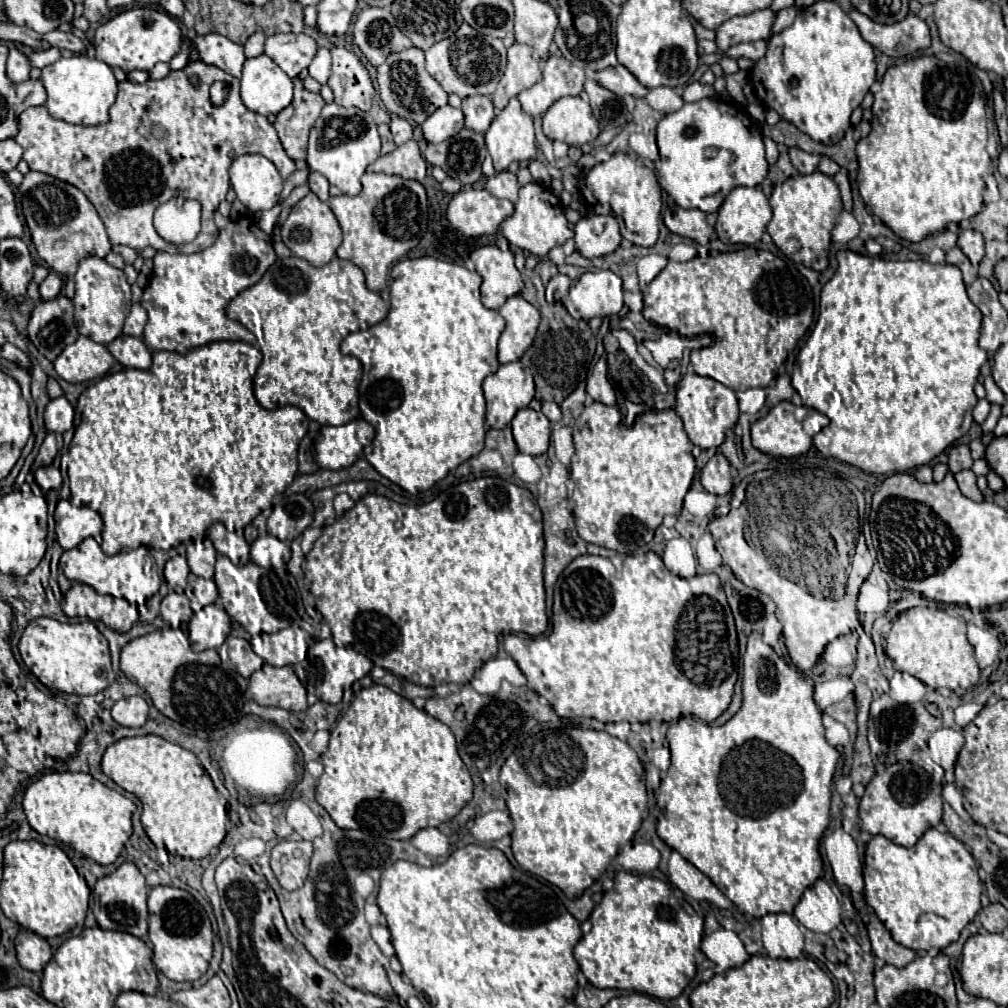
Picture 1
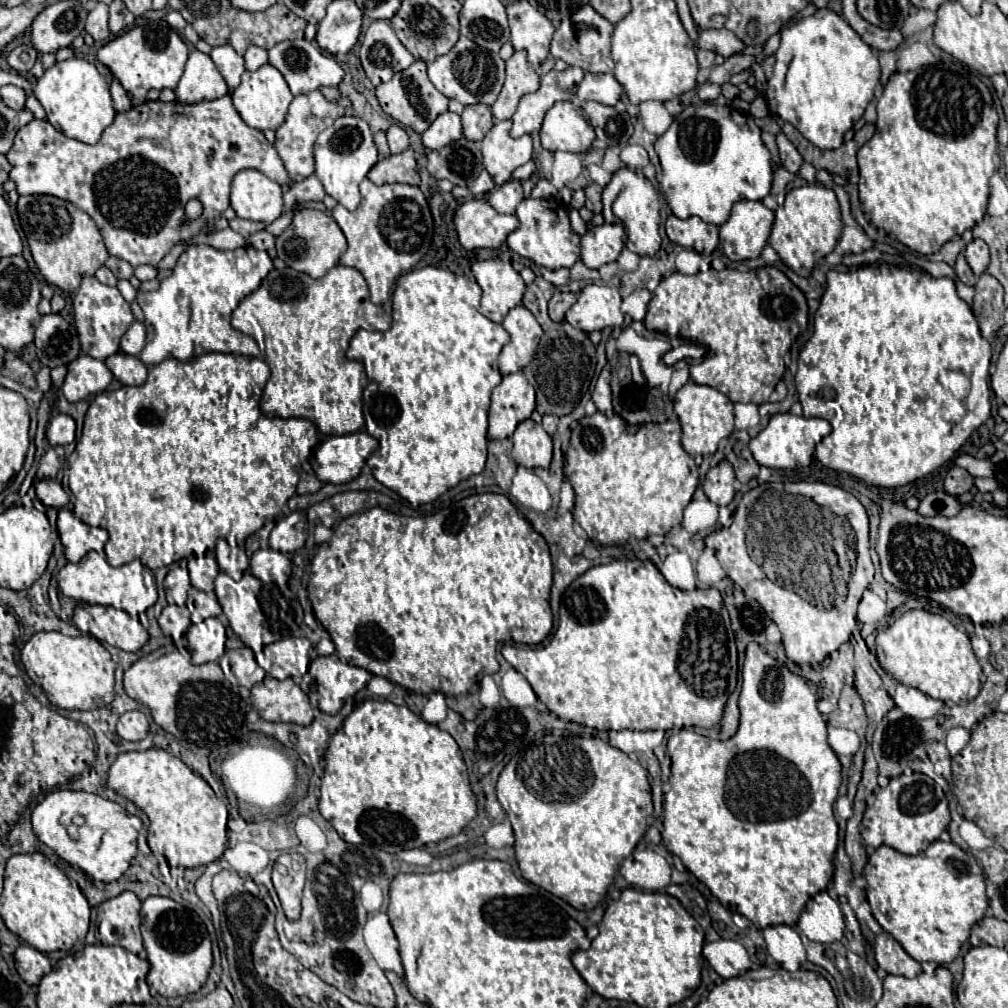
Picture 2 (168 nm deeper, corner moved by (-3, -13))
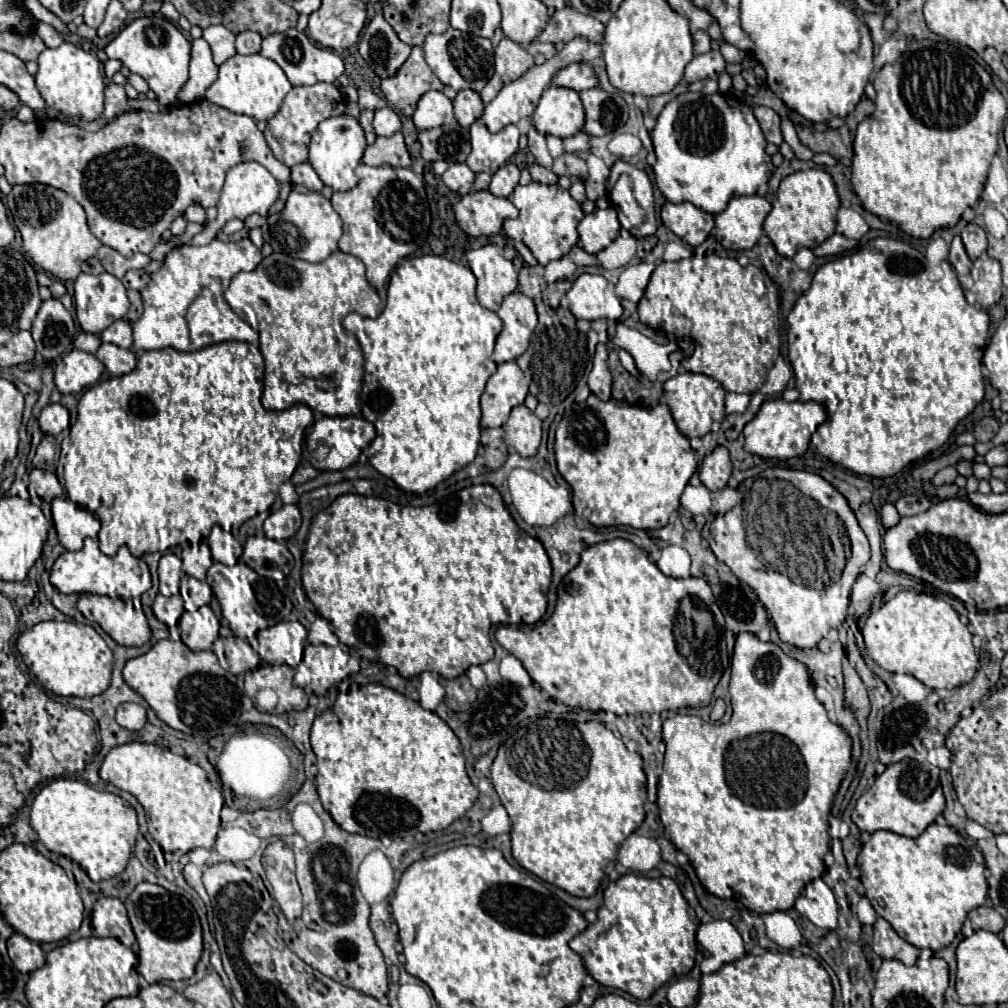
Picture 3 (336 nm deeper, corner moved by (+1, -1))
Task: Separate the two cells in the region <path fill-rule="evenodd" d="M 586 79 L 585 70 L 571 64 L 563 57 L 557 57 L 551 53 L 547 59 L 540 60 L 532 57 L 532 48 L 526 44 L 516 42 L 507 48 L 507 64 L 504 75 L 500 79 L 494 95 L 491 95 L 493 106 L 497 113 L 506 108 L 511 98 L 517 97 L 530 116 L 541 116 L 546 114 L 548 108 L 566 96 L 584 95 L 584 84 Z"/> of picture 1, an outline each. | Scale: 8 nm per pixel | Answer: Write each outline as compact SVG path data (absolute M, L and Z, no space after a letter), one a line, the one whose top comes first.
M516 42L507 48L507 64L494 95L491 95L497 113L506 108L511 98L532 88L542 80L542 62L532 57L532 48Z
M551 53L547 59L543 60L542 67L542 80L539 80L532 88L520 92L517 96L522 104L523 110L532 117L543 117L543 114L546 114L548 108L550 108L554 102L560 100L560 98L584 95L586 73L582 68L571 64L566 58L558 58L554 53Z

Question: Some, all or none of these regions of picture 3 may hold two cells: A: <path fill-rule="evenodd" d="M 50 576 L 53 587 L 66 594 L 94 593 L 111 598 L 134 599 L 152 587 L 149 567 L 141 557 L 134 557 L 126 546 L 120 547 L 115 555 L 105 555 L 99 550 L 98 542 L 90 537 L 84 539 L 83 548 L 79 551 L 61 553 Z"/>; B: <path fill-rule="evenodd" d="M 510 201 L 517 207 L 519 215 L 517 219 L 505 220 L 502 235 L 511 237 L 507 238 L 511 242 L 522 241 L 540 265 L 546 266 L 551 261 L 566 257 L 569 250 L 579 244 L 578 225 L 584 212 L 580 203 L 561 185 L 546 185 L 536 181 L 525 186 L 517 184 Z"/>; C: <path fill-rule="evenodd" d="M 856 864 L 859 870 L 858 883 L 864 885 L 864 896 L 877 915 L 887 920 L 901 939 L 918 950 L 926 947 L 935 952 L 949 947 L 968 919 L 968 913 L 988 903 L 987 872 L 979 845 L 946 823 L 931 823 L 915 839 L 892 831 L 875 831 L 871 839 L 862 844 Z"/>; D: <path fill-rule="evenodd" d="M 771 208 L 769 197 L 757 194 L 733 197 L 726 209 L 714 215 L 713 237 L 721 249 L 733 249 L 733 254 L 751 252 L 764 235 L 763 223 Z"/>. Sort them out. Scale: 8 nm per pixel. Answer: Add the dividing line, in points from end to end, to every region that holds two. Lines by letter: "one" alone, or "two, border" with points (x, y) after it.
A: one
B: one
C: one
D: one

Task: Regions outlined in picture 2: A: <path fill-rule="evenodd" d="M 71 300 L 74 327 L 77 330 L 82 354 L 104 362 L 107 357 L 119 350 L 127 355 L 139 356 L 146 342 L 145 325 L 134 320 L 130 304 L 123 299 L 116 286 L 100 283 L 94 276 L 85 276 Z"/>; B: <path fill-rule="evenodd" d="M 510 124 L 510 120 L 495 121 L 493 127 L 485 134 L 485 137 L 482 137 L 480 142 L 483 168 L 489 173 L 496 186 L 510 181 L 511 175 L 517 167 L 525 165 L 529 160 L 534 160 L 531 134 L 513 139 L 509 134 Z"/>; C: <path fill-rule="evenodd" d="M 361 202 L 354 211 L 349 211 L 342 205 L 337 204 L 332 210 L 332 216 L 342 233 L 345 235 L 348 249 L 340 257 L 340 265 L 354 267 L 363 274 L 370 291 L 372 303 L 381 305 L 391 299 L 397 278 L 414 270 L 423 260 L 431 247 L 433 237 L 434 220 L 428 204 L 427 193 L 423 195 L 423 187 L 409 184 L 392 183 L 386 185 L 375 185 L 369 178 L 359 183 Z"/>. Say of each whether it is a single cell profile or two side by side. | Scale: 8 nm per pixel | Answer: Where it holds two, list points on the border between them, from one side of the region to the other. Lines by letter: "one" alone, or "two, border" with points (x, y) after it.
A: two, border (133, 319), (132, 323), (120, 337), (120, 349)
B: one
C: one

